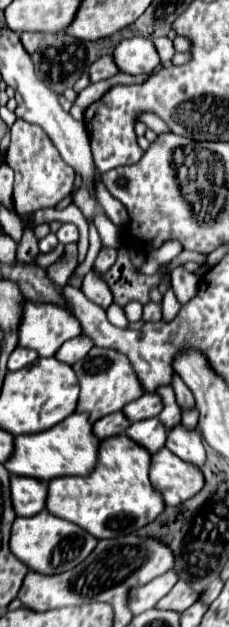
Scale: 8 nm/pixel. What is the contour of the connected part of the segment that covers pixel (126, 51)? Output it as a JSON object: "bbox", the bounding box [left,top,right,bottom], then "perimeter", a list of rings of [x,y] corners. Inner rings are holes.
{"bbox":[114,37,160,75],"perimeter":[[[146,37],[124,39],[114,49],[114,61],[120,67],[120,71],[130,73],[130,75],[150,73],[160,65],[158,51],[156,51],[154,43]]]}

